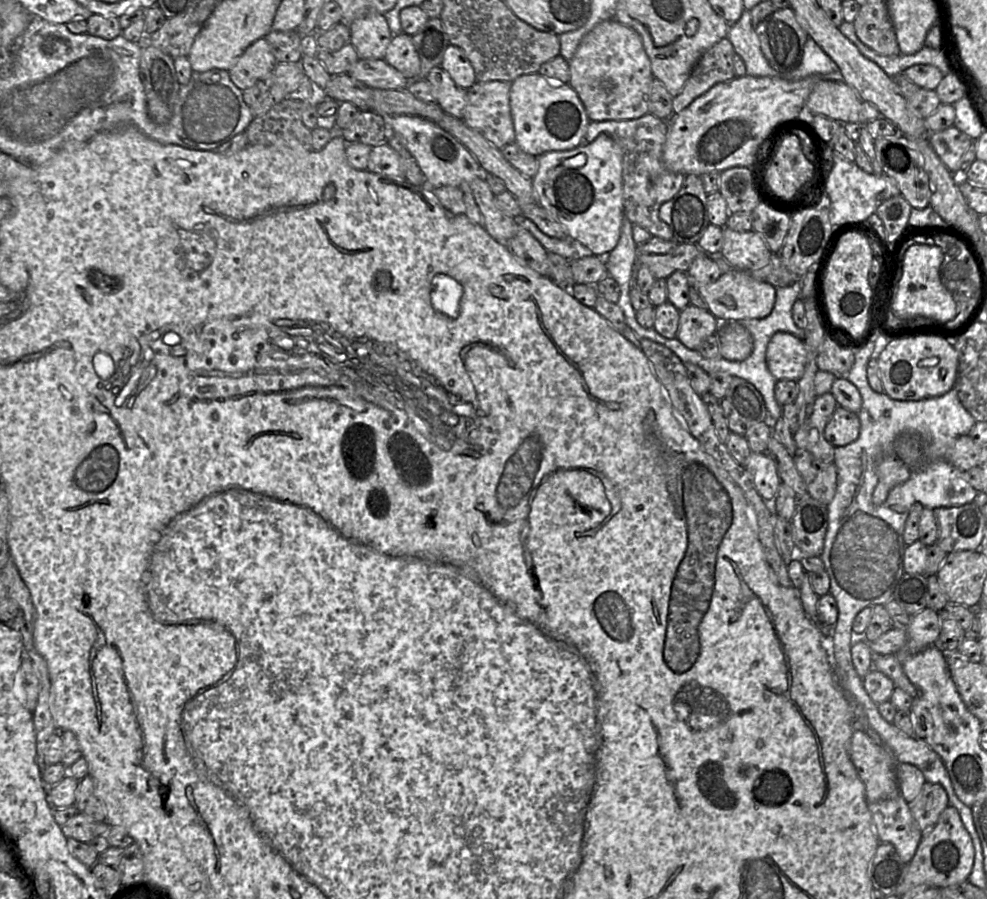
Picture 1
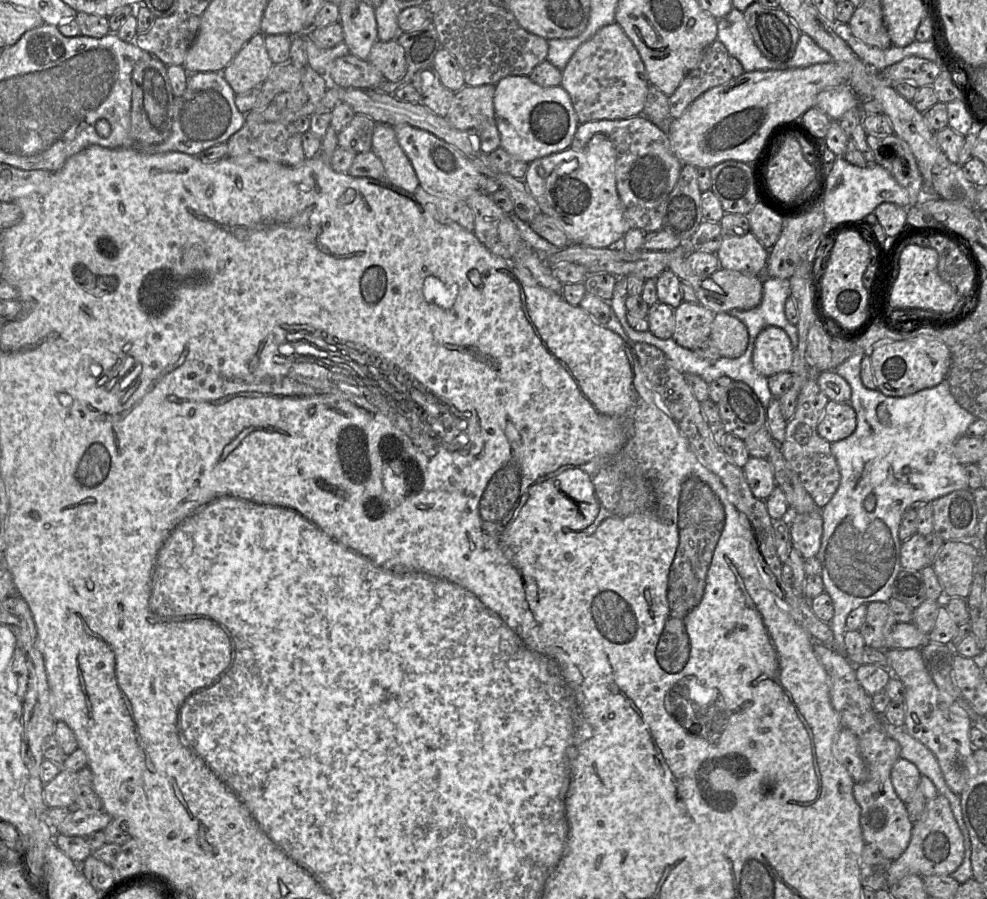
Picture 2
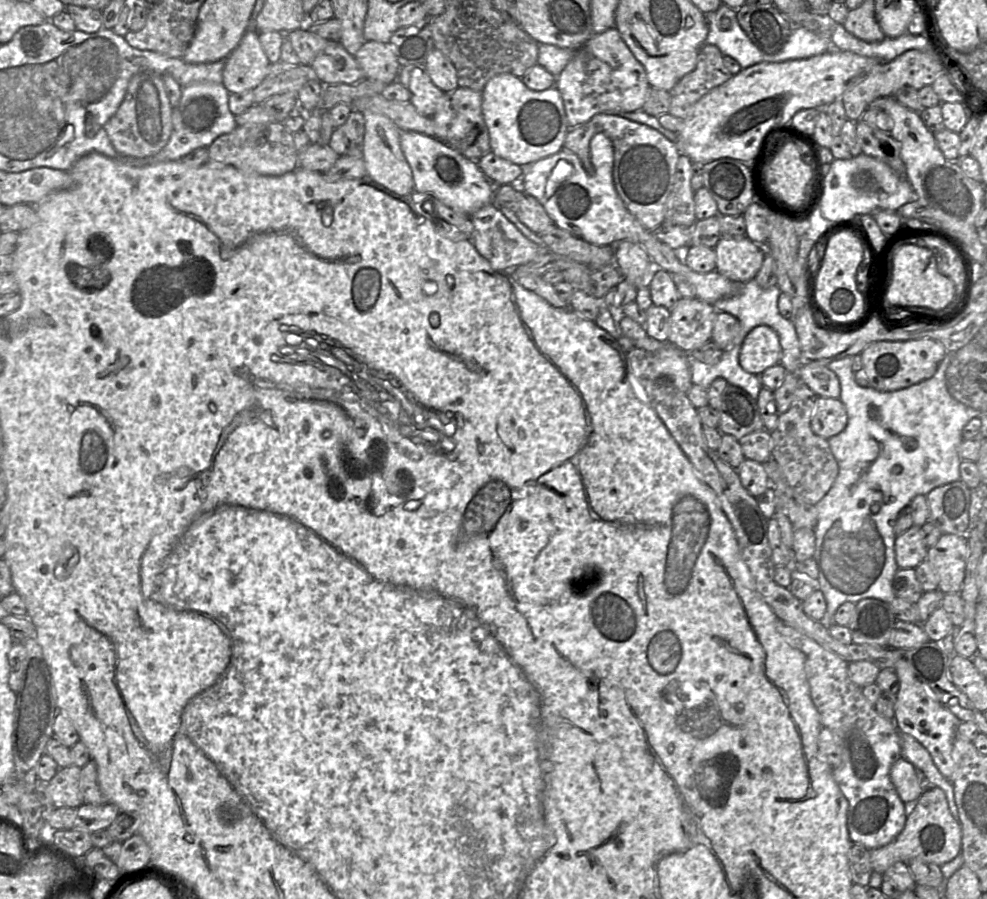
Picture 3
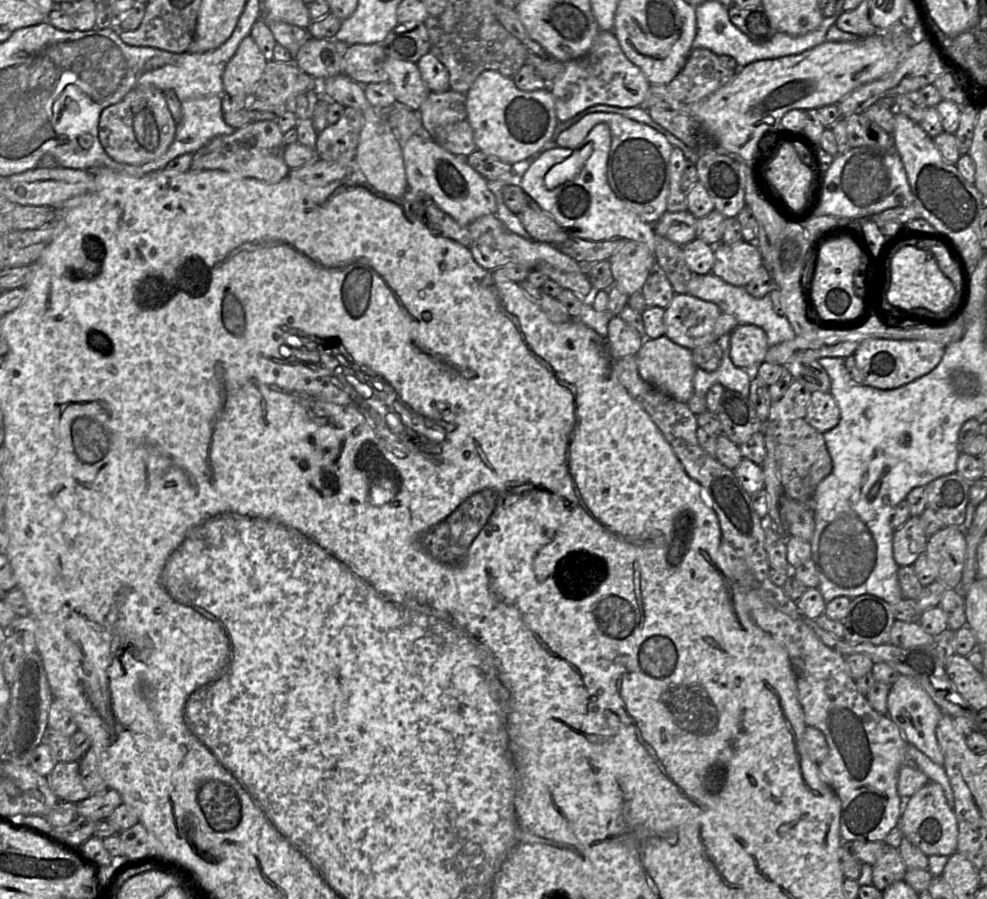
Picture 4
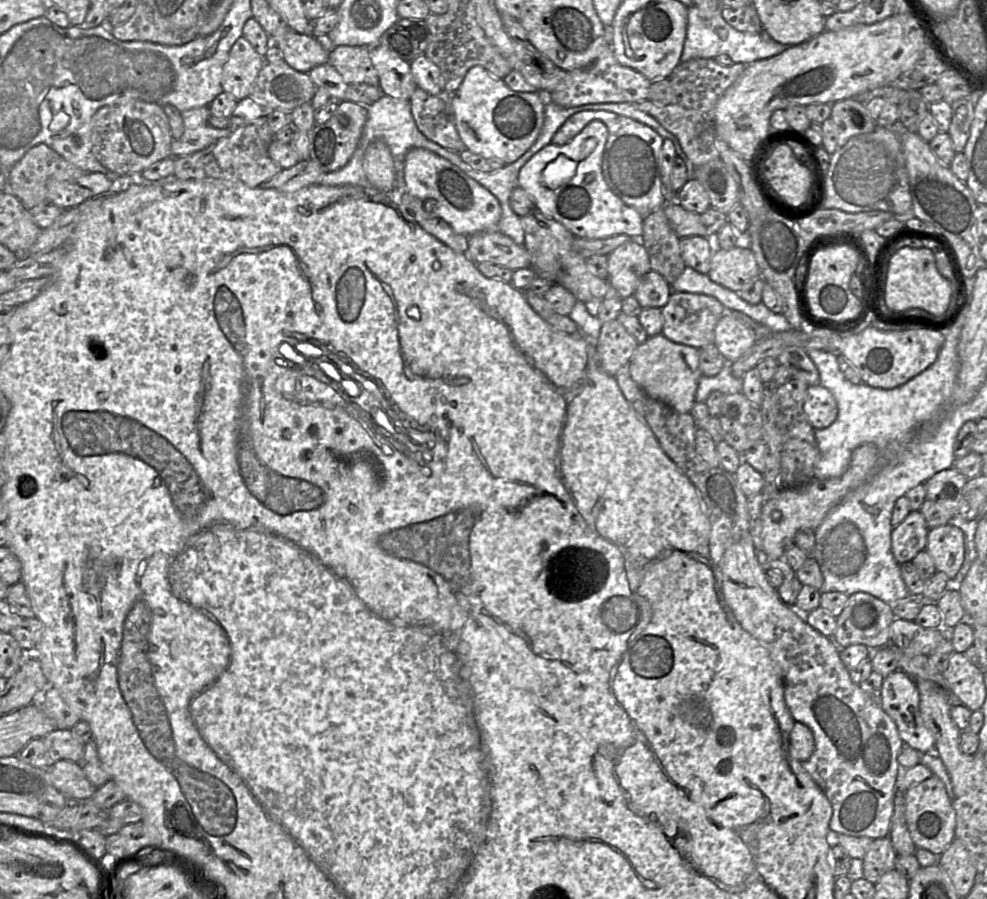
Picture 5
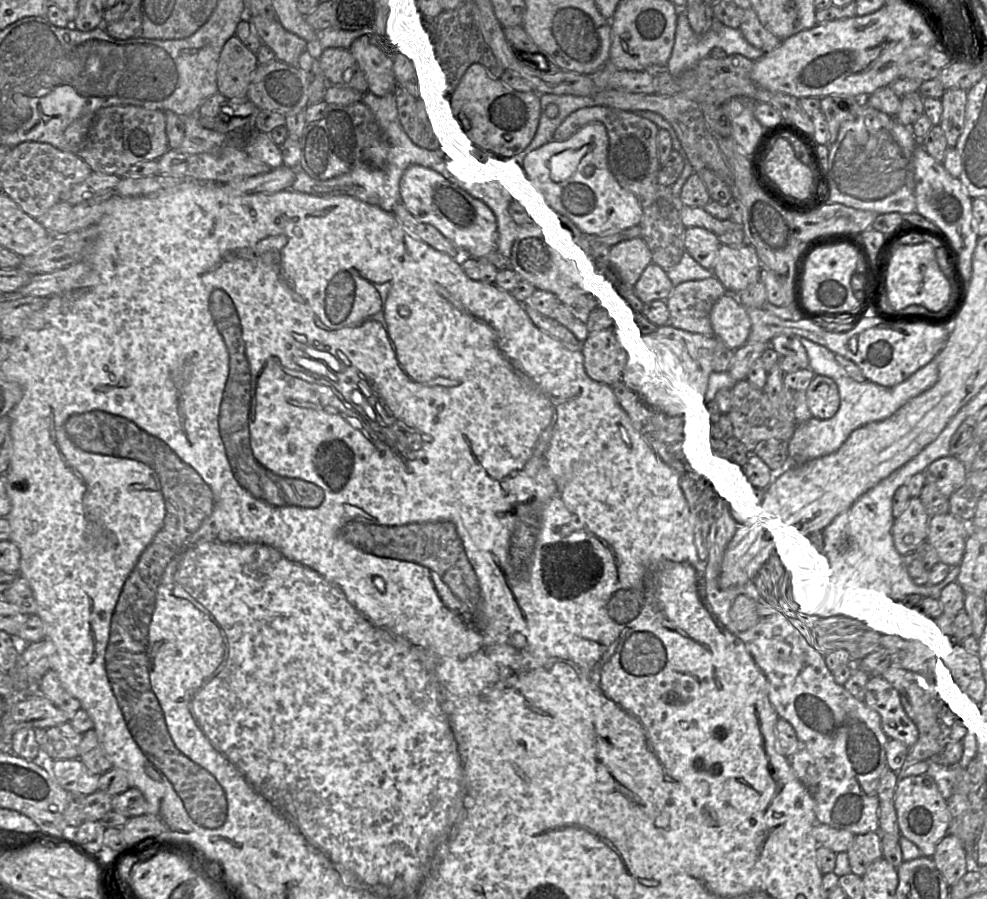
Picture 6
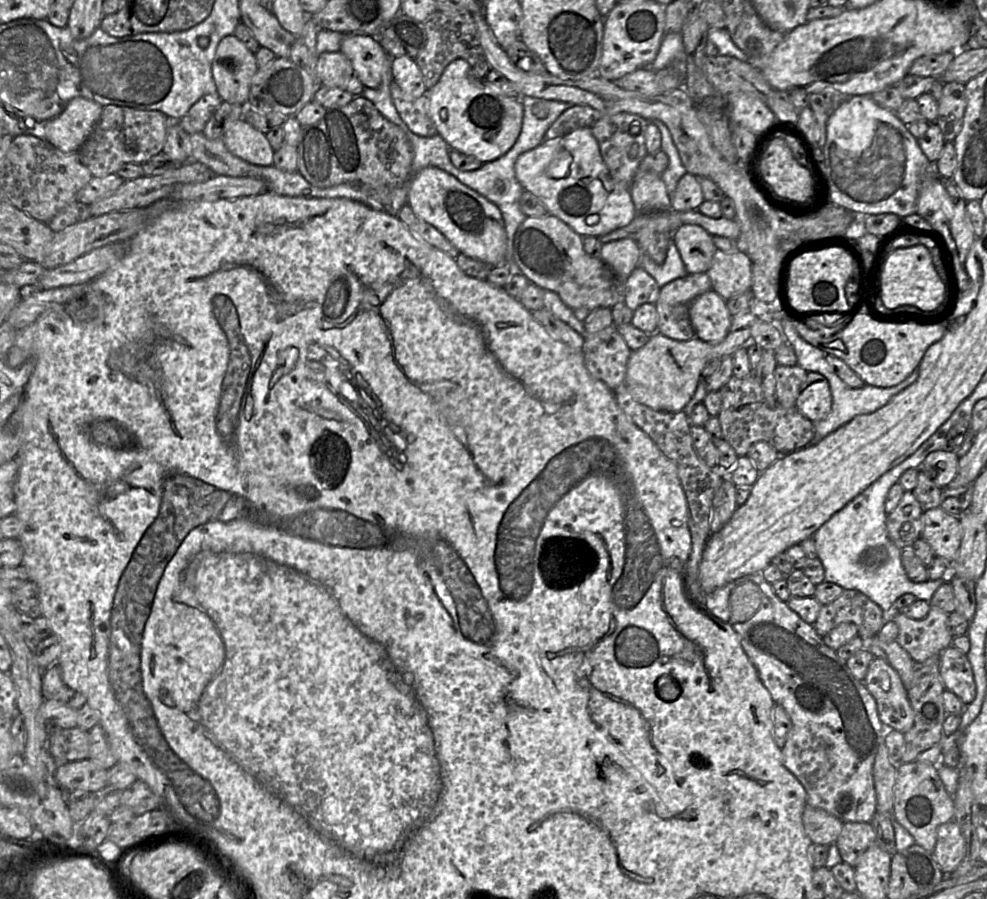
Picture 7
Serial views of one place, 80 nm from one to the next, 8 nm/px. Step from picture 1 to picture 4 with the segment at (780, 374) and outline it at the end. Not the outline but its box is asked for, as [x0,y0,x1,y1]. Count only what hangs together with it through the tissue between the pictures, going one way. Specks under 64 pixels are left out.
[724,324,769,371]

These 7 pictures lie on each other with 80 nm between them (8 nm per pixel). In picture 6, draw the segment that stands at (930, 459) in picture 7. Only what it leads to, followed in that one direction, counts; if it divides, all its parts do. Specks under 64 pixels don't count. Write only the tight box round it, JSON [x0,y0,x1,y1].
[923,456,968,498]

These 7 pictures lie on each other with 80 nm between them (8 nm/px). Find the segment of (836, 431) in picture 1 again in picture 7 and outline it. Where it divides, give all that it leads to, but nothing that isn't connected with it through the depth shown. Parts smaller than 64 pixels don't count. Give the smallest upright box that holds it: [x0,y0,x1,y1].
[796,372,832,422]

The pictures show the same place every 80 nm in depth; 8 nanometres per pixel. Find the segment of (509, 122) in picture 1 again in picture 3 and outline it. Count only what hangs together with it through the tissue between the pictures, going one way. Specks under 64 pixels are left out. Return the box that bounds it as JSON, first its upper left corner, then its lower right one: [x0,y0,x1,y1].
[431,87,490,161]

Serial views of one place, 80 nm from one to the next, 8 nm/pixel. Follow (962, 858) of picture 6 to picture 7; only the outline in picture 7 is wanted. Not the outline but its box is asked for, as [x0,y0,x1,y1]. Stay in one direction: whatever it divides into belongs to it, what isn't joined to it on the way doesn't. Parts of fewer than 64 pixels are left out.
[932,820,965,876]

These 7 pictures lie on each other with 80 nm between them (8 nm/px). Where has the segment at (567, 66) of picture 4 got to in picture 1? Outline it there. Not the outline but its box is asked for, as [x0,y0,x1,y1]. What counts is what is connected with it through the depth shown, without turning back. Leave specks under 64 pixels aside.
[569,19,654,122]

